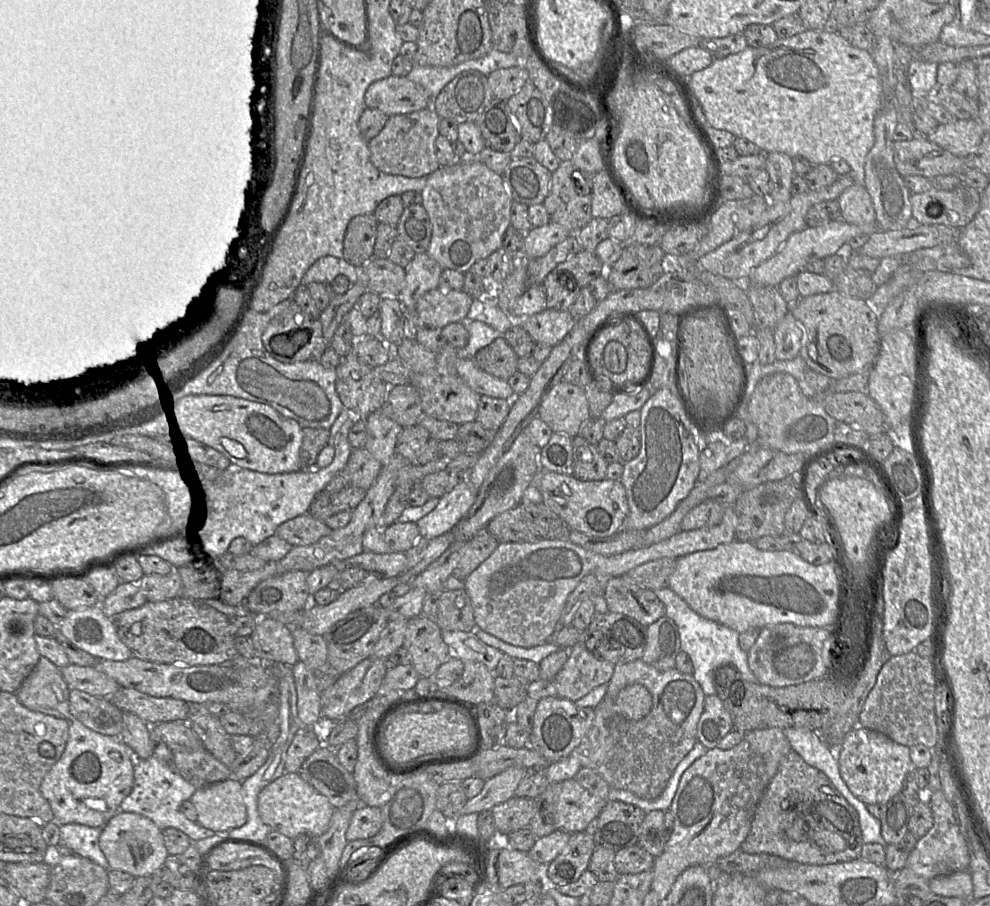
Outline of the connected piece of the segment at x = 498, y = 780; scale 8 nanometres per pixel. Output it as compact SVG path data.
M509 767L499 774L485 780L481 792L474 798L467 799L460 815L491 811L491 809L515 796L515 791L526 769Z

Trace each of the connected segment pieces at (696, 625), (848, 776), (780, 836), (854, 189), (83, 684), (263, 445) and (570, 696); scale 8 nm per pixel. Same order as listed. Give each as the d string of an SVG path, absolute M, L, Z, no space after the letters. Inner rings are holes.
M670 588L652 591L655 592L658 599L664 604L665 616L675 623L680 637L680 650L685 652L691 659L693 677L701 686L705 696L716 695L713 673L718 667L723 665L734 665L747 682L759 683L749 668L747 652L739 647L738 639L740 633L700 616Z
M854 727L835 748L841 778L859 800L866 805L886 804L900 793L906 774L913 767L910 747L898 744L885 734L864 728Z
M791 750L782 759L777 773L768 784L758 803L750 831L741 844L740 850L748 854L769 854L801 864L828 865L858 859L863 845L856 810L823 772L808 765L796 752Z
M854 183L838 197L841 219L855 224L865 225L876 222L876 213L871 197L864 186Z
M69 664L60 668L61 674L70 690L77 689L92 696L109 698L120 685L95 666Z
M229 395L188 396L178 419L178 427L204 442L204 445L221 452L236 469L266 474L301 470L299 453L303 428L269 405Z
M578 643L568 650L568 658L560 671L551 680L538 679L527 684L527 696L537 701L545 697L561 697L572 702L584 697L594 688L607 684L613 675L615 665L597 659L584 645Z

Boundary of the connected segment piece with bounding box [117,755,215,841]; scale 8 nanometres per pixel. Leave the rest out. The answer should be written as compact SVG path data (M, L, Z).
M152 755L151 757L147 758L147 759L136 759L134 761L134 784L133 784L133 788L130 792L130 794L128 796L126 796L122 803L120 804L120 807L118 809L117 812L133 812L133 813L137 813L140 814L142 816L145 816L149 819L151 819L161 830L166 829L166 828L176 828L180 831L182 831L183 833L185 833L190 839L191 841L197 841L197 840L202 840L208 837L212 837L215 832L211 829L207 829L205 827L203 827L202 825L200 825L197 821L193 822L190 821L189 819L187 819L183 813L181 813L180 810L180 806L184 801L187 801L191 798L191 796L196 792L197 788L195 786L193 786L192 784L190 784L189 782L187 782L180 774L179 772L174 768L173 766L173 758L172 758L172 763L171 764L167 764L161 760L159 760L156 756Z

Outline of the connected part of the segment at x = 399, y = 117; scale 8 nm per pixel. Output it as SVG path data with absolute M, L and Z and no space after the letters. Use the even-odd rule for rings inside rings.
M432 107L389 116L381 131L368 141L372 164L381 172L409 178L427 177L440 167L435 153L440 117Z

